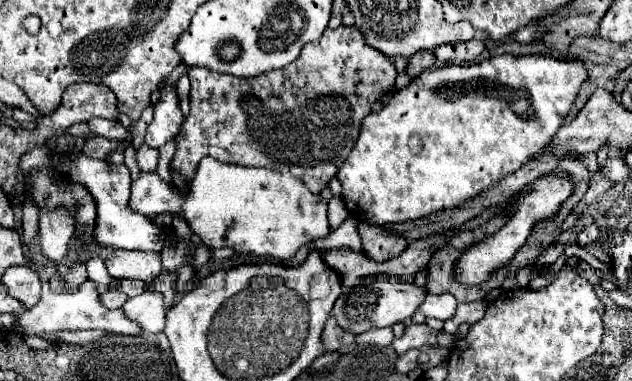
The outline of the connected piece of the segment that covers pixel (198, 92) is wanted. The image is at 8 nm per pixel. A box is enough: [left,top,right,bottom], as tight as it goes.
[171,24,397,194]

